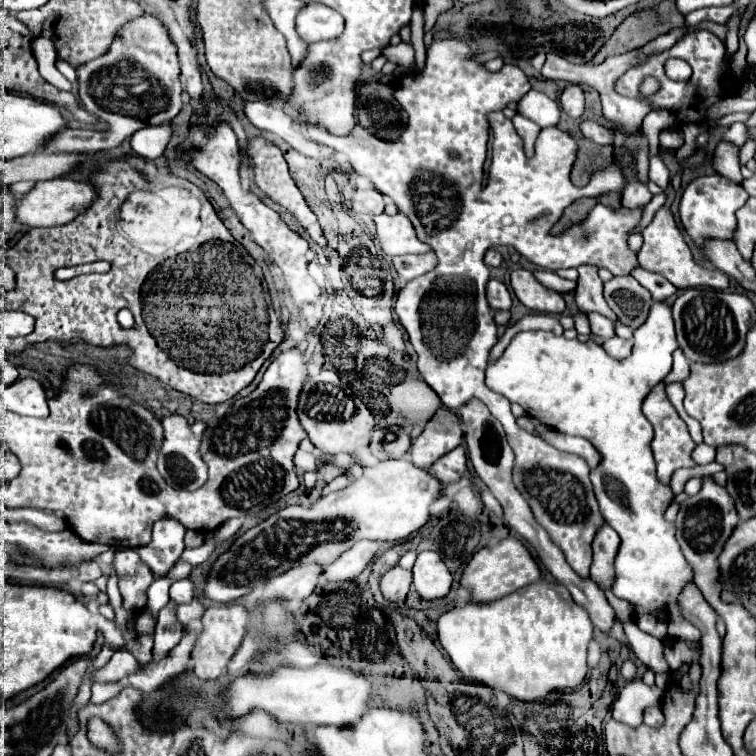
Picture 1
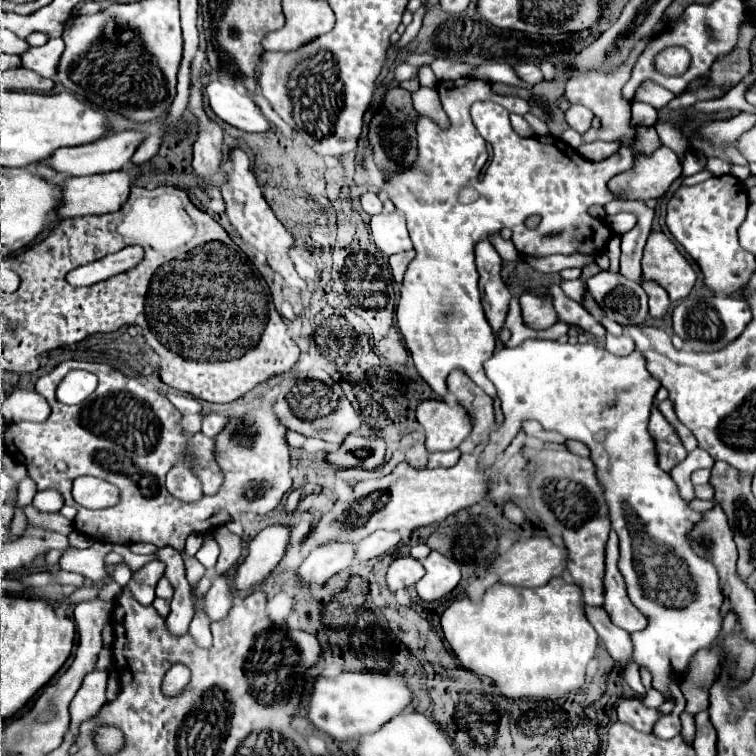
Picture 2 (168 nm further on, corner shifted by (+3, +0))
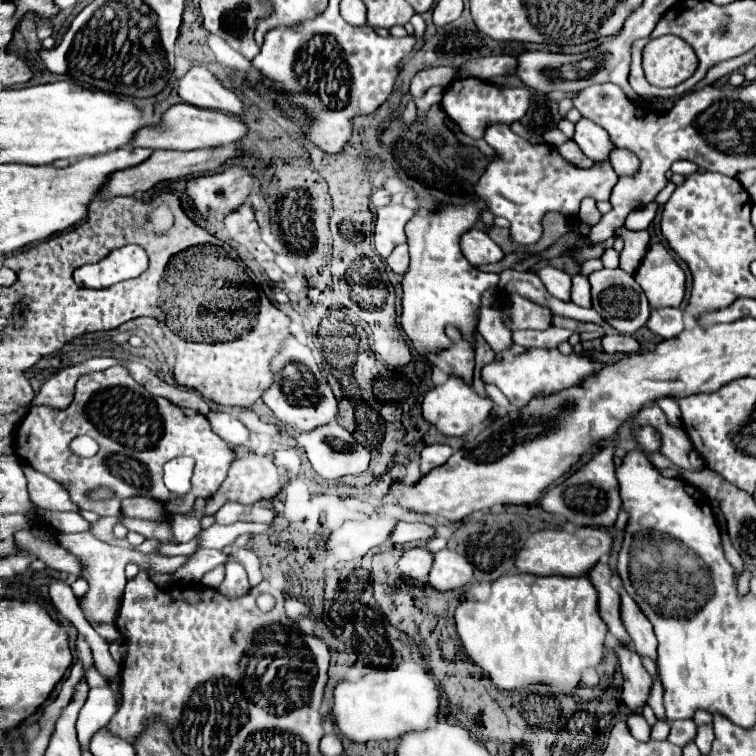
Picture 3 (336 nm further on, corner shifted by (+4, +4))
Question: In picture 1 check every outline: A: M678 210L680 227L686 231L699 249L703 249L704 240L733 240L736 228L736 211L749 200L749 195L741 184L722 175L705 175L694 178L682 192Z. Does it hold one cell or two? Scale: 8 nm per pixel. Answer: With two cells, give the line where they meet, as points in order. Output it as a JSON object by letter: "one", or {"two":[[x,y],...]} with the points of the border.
{"A":"one"}

